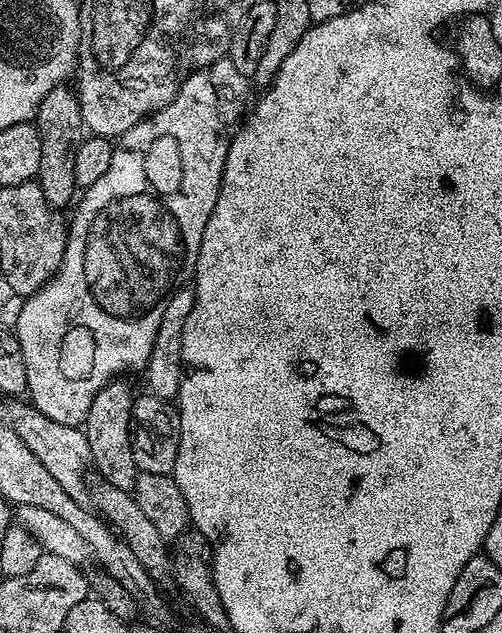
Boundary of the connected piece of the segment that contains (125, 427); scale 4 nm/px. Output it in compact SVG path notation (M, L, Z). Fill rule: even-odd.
M115 380L100 391L92 400L84 419L84 429L90 460L93 469L98 469L99 479L103 483L126 491L133 491L139 476L138 465L134 459L134 440L132 437L132 419L134 416L135 391L130 391L126 380Z

